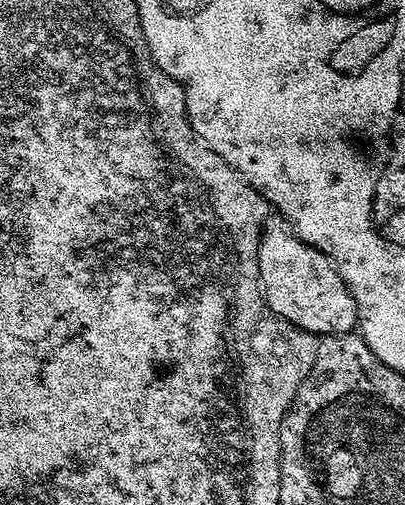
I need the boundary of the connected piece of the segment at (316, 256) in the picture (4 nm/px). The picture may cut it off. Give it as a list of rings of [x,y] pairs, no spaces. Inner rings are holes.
[[[270,216],[265,221],[257,259],[261,294],[271,312],[318,336],[354,333],[357,326],[355,300],[347,284],[343,284],[337,265],[319,252],[319,248],[298,238],[284,218]]]

